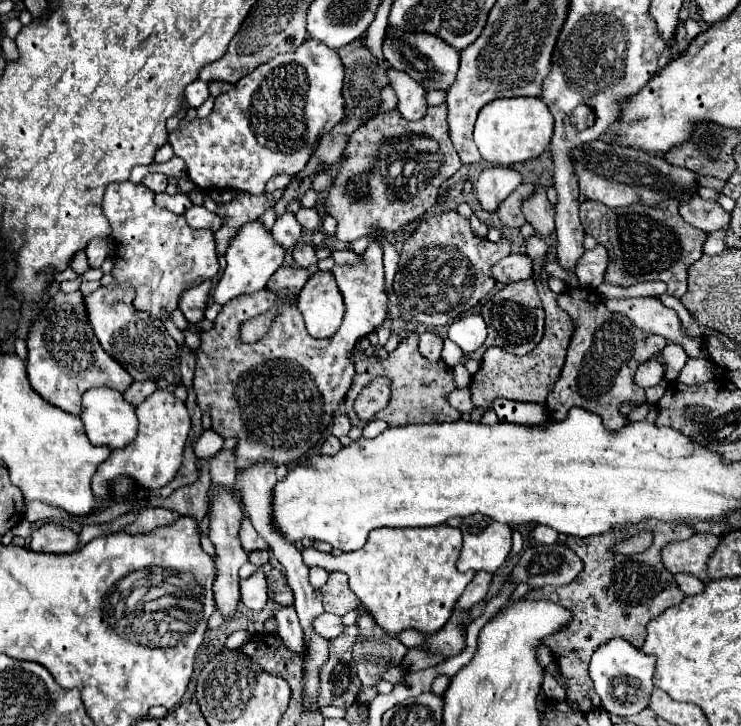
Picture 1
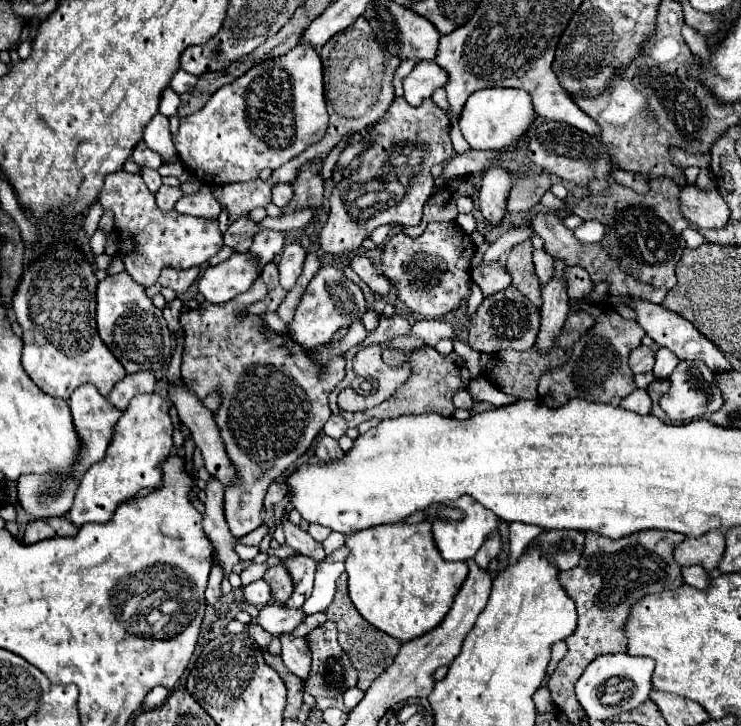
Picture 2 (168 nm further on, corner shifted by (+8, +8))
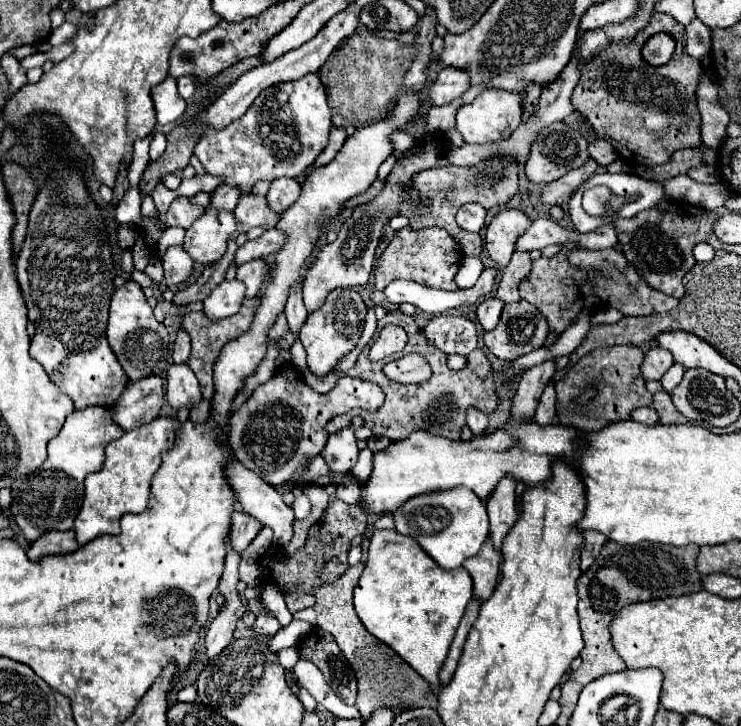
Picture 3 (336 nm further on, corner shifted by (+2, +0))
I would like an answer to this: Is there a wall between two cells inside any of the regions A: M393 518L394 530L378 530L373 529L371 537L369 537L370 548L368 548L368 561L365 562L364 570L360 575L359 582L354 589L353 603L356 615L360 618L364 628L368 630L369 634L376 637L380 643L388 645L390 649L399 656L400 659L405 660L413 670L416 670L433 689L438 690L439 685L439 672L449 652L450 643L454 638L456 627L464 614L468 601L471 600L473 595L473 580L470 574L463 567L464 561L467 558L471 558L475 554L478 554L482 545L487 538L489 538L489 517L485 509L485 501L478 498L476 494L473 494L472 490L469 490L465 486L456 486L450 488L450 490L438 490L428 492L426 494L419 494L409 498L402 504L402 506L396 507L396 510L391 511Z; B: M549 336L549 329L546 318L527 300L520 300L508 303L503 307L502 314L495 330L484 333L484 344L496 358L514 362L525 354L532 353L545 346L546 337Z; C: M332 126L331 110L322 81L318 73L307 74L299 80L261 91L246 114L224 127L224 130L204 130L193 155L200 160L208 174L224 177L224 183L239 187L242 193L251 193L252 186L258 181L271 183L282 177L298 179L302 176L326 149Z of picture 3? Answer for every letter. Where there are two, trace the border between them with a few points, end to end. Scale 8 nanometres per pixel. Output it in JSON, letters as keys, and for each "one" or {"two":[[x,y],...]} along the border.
{"A":{"two":[[393,530],[411,537],[437,565],[445,569],[462,567]]},"B":"one","C":"one"}

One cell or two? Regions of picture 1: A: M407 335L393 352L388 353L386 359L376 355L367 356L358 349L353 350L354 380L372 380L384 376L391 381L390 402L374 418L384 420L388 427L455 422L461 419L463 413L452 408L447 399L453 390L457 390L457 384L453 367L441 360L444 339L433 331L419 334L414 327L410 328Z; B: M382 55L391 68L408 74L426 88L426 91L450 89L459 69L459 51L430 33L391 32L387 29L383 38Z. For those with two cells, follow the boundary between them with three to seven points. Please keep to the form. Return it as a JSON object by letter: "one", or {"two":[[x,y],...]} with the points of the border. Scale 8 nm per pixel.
{"A":{"two":[[419,334],[419,352],[428,359],[440,359]]},"B":"one"}

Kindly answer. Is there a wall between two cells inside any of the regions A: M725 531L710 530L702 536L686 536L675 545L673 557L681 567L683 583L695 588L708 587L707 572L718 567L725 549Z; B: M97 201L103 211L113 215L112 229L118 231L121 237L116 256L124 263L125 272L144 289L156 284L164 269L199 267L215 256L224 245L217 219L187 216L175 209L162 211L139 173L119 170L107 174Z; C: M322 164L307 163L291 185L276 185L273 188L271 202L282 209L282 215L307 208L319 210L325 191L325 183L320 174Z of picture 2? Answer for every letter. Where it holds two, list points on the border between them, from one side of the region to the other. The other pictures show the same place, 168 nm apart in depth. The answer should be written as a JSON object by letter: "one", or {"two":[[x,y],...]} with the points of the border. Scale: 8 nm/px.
{"A":{"two":[[681,567],[696,564],[707,571]]},"B":"one","C":{"two":[[291,184],[293,196],[287,206],[282,209]]}}

